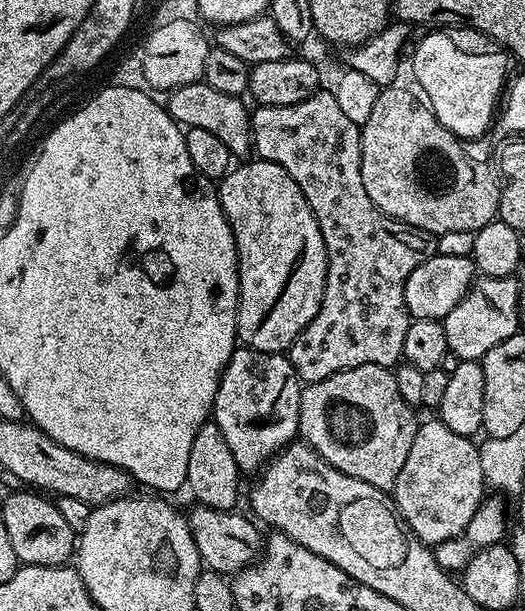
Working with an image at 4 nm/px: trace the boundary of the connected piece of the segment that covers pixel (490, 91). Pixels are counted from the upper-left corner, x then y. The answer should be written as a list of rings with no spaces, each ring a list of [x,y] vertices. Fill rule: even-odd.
[[[466,28],[463,31],[465,33],[437,31],[425,36],[413,55],[411,67],[413,75],[422,89],[420,92],[425,96],[429,108],[437,119],[460,140],[468,141],[467,139],[481,136],[488,129],[492,117],[494,120],[499,98],[507,79],[505,75],[509,57],[498,42],[481,34],[475,28]]]

